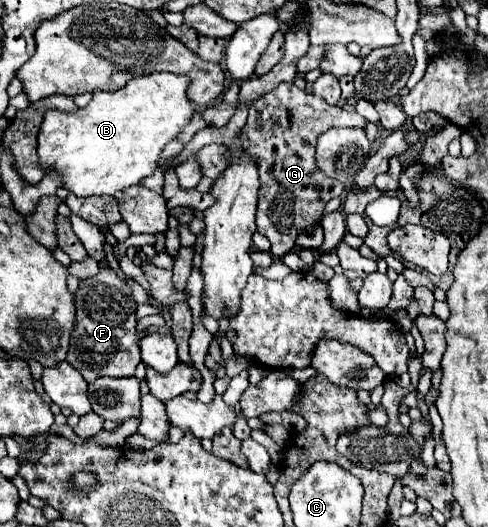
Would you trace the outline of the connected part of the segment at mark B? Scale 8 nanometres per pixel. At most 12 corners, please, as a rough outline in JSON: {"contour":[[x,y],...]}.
{"contour":[[133,77],[47,111],[41,165],[79,197],[153,175],[189,77]]}

